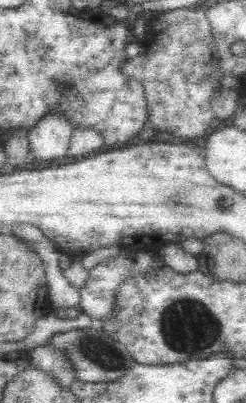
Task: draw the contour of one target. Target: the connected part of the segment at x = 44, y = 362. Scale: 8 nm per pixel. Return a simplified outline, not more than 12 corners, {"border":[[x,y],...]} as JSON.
{"border":[[51,340],[27,354],[33,365],[52,371],[63,386],[79,381],[68,352]]}

